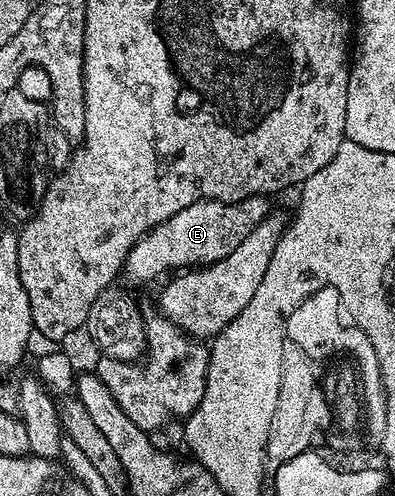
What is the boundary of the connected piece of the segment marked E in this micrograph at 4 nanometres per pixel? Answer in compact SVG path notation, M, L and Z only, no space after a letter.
M257 196L245 198L242 202L195 202L190 208L182 208L182 212L170 216L170 220L137 237L124 262L123 277L132 282L152 282L159 274L167 275L222 261L238 248L238 244L242 244L244 237L263 218L268 217L270 207L264 202L267 201Z

